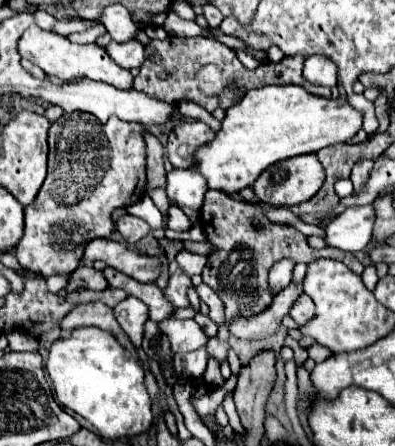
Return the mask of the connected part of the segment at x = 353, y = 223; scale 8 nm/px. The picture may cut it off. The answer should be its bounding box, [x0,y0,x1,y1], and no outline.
[324,206,374,252]

